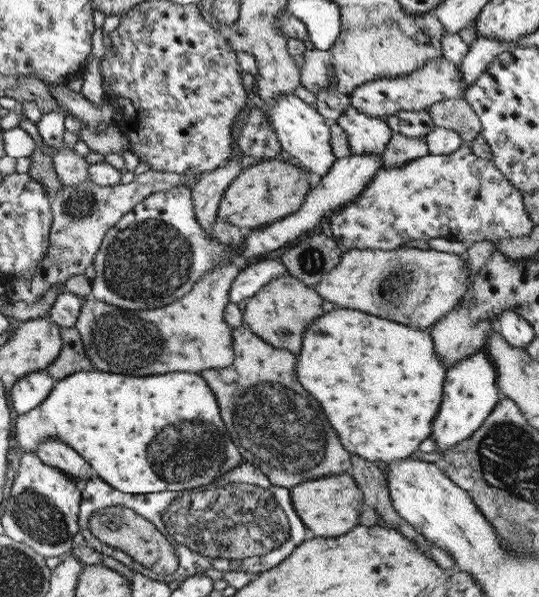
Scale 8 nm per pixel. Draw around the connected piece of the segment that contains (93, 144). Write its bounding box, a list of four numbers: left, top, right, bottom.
[77,125,128,155]

